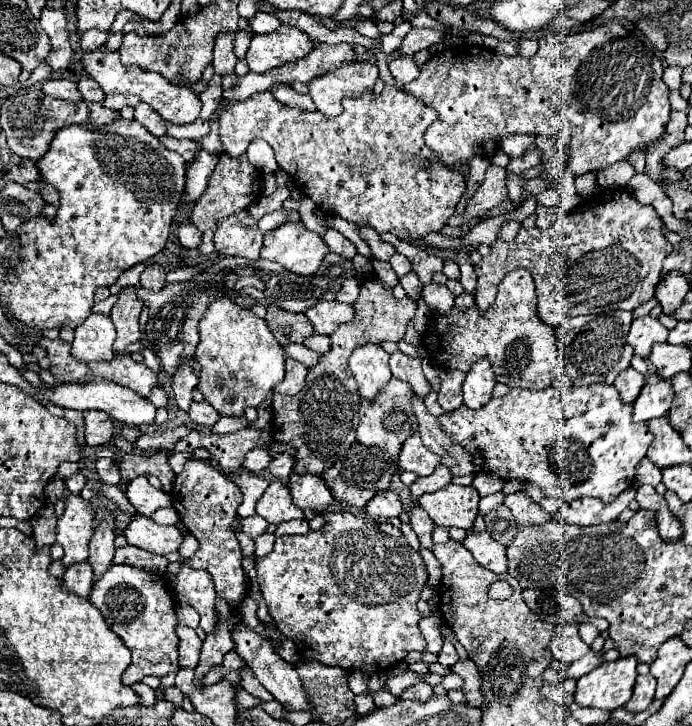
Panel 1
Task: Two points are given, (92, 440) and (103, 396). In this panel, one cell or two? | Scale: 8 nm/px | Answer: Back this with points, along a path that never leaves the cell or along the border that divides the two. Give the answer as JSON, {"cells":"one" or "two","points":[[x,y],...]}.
{"cells":"two","points":[[83,413],[87,410],[100,410],[106,412],[118,424]]}

